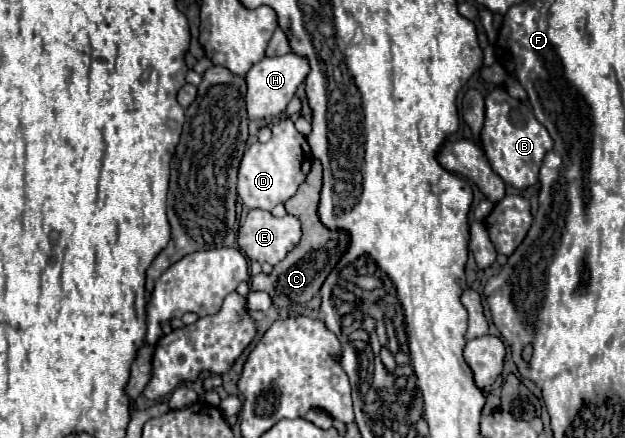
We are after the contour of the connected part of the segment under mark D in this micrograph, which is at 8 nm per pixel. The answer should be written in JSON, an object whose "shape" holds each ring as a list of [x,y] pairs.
{"shape":[[[287,118],[273,126],[273,136],[269,142],[251,144],[239,164],[237,176],[237,196],[249,208],[259,210],[273,210],[279,202],[287,202],[305,180],[311,168],[311,150],[305,140],[295,128],[295,124]]]}

